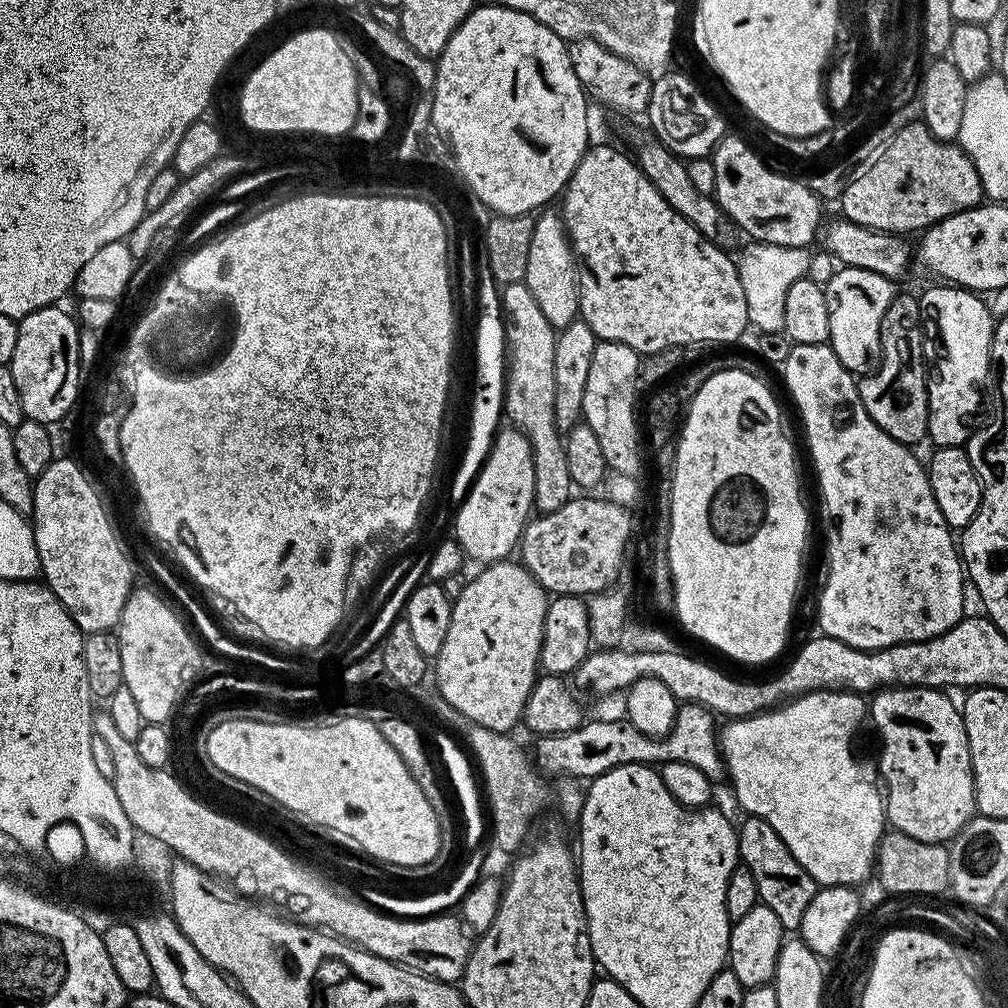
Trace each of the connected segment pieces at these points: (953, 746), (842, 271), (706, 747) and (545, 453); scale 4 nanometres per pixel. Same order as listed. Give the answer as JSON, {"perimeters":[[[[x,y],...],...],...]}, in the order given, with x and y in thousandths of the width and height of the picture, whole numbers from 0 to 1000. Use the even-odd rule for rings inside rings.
{"perimeters":[[[[884,682],[870,686],[863,694],[863,714],[869,717],[869,722],[873,725],[873,766],[877,769],[879,782],[879,813],[888,824],[899,827],[903,831],[911,831],[915,835],[924,837],[937,837],[943,834],[958,819],[958,815],[963,813],[968,806],[968,781],[964,771],[964,753],[962,752],[962,740],[958,732],[958,720],[953,703],[943,694],[939,686],[932,683],[891,683]]],[[[830,265],[817,283],[819,304],[823,307],[821,342],[831,351],[831,359],[850,375],[861,373],[873,362],[873,328],[875,315],[883,308],[883,300],[891,293],[886,279],[864,268]]],[[[676,697],[671,704],[671,715],[669,716],[669,720],[666,724],[664,724],[662,730],[658,732],[652,732],[649,730],[642,730],[641,728],[637,728],[635,725],[631,723],[628,718],[623,717],[622,713],[617,713],[615,715],[593,715],[584,713],[582,716],[575,719],[574,722],[569,726],[563,726],[560,730],[541,730],[539,732],[533,733],[532,738],[532,750],[530,746],[530,756],[531,759],[539,766],[560,766],[556,768],[563,768],[567,772],[574,772],[576,775],[583,776],[592,770],[596,770],[597,768],[601,768],[607,762],[612,762],[613,760],[621,760],[622,758],[641,758],[644,760],[654,760],[660,758],[661,756],[665,756],[668,754],[669,756],[685,756],[685,760],[692,760],[692,764],[696,764],[696,768],[700,768],[700,772],[707,776],[713,776],[719,773],[720,770],[720,759],[718,757],[717,749],[714,745],[714,735],[712,733],[712,718],[710,722],[711,715],[708,713],[707,707],[703,706],[701,702],[698,702],[695,698],[681,698]]],[[[506,282],[498,290],[498,313],[502,318],[502,372],[500,408],[507,424],[520,430],[530,454],[530,504],[533,509],[549,508],[568,495],[569,481],[562,458],[560,433],[550,419],[550,343],[553,326],[542,319],[530,292],[521,282]]]]}

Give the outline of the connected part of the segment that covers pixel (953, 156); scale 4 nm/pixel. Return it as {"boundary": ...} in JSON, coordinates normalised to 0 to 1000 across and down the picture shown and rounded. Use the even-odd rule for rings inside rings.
{"boundary":[[[898,121],[895,129],[879,140],[855,167],[849,176],[842,178],[837,191],[831,197],[831,204],[837,209],[834,210],[836,217],[851,224],[866,226],[867,229],[913,232],[933,218],[965,206],[977,197],[974,177],[956,148],[951,142],[932,139],[916,121]]]}

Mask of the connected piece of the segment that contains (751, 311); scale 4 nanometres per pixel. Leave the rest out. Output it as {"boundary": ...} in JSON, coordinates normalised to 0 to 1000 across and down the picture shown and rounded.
{"boundary":[[[743,241],[732,256],[731,266],[737,291],[740,292],[743,322],[753,329],[770,330],[779,323],[781,289],[788,280],[802,273],[805,249],[799,245],[778,245],[754,241]]]}

